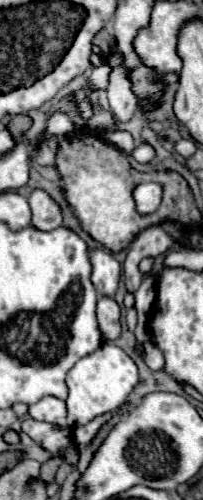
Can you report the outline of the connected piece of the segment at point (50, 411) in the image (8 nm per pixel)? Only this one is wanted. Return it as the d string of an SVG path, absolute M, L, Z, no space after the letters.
M43 397L39 403L29 405L29 415L37 421L47 421L47 423L65 423L65 401L55 399L55 397Z

